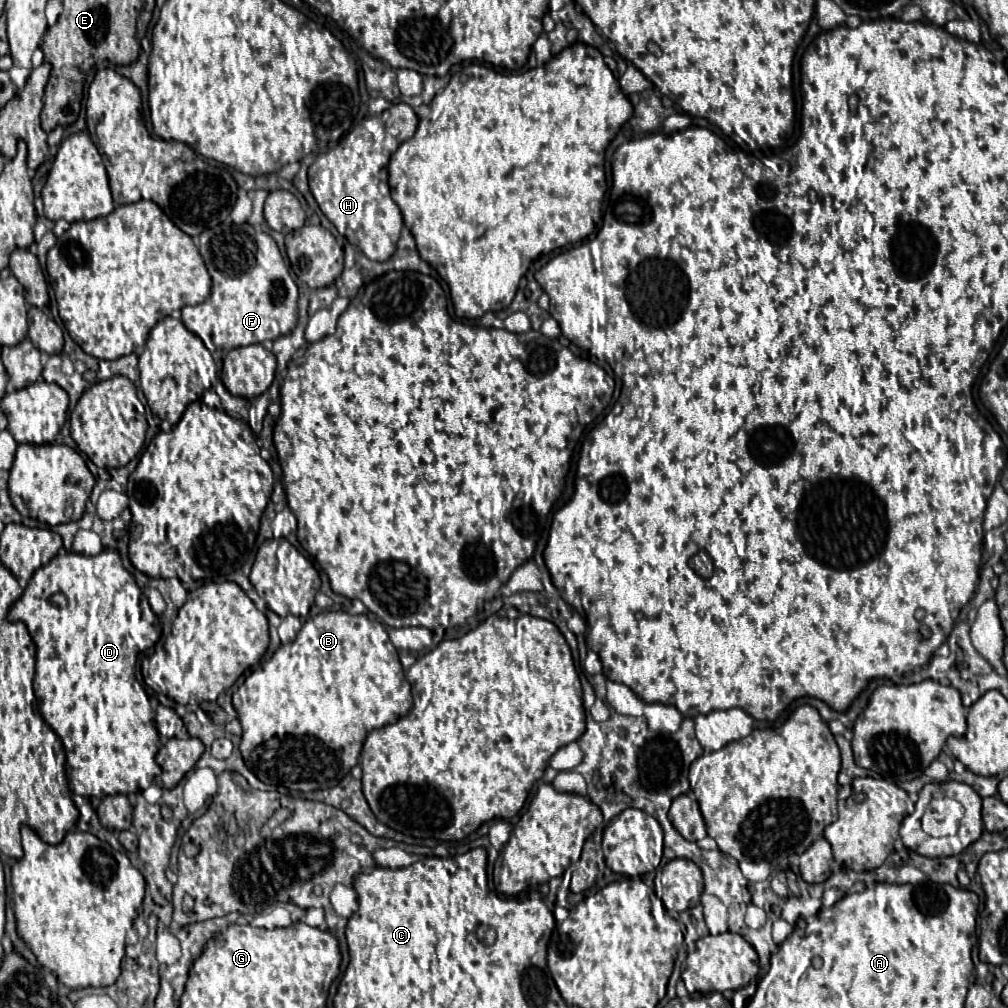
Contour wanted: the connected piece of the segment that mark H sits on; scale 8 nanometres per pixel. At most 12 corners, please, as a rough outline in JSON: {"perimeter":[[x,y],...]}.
{"perimeter":[[406,103],[357,123],[308,169],[326,219],[370,261],[404,223],[386,167]]}

